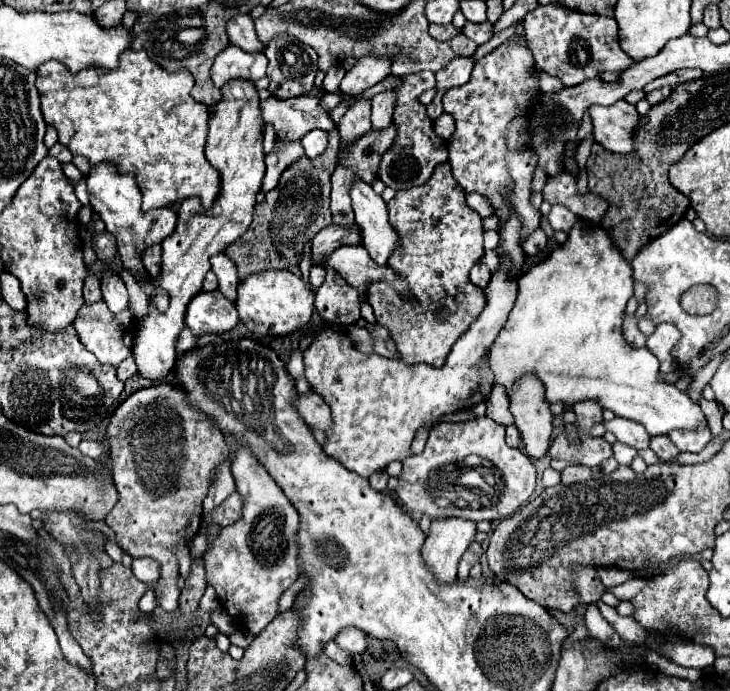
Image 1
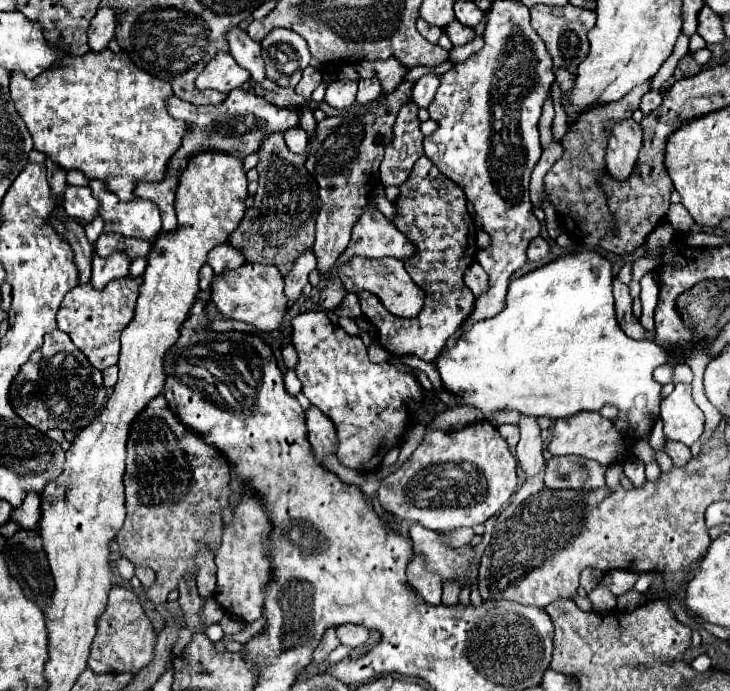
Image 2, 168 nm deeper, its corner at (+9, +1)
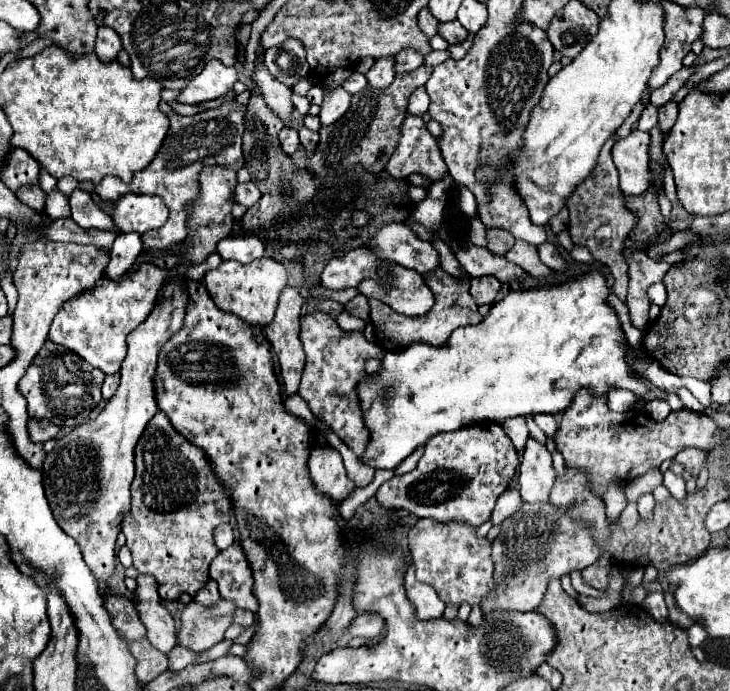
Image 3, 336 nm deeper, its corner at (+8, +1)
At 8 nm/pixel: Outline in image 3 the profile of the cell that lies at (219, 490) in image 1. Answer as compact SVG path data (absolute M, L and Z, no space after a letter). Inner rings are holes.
M209 580L209 582L197 592L197 596L195 596L193 600L199 602L199 604L203 604L203 606L211 606L211 604L215 604L219 598L221 598L221 596L219 596L219 592L217 592L217 584L215 584L213 580Z

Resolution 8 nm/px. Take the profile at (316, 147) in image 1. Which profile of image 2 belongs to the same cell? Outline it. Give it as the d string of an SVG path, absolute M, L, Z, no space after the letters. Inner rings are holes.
M296 126L296 128L290 128L284 132L284 140L294 154L300 154L300 152L304 152L304 148L308 144L308 132L302 130L300 126Z

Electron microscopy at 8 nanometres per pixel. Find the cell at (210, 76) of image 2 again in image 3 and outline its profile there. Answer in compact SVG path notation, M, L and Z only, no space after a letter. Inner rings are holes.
M211 60L209 64L205 64L203 72L197 74L189 82L189 86L179 90L177 102L181 102L181 104L201 104L201 102L221 98L233 88L235 82L237 82L235 68L227 68L221 62Z

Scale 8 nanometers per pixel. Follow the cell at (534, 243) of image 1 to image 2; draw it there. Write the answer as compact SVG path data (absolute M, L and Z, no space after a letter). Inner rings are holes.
M536 236L528 246L528 260L538 262L538 260L546 258L546 254L548 254L548 242L542 236Z

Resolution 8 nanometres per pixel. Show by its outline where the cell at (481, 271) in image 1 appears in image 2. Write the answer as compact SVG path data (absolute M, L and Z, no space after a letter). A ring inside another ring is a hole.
M474 262L474 264L466 270L466 274L464 274L464 284L472 290L474 296L478 296L478 294L486 288L486 284L488 284L488 274L482 270L482 266L480 266L478 262Z

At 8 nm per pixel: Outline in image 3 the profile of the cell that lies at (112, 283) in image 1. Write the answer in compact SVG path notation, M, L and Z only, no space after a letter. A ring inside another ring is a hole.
M129 232L129 234L119 234L113 242L113 248L111 248L111 260L109 260L109 266L105 270L105 276L111 278L111 280L117 280L119 276L123 276L131 264L137 260L137 256L141 254L141 248L143 242L141 242L141 236L137 236L137 232Z

